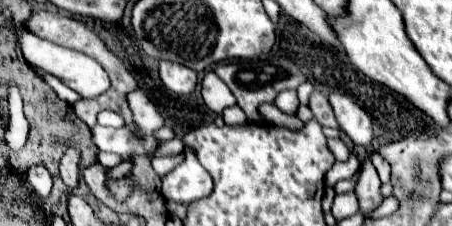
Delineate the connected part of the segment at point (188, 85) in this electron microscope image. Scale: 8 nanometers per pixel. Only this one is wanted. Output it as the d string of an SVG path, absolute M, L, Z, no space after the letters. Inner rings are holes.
M161 61L159 75L161 75L161 81L165 83L165 87L177 95L191 95L197 87L197 73L179 63Z

